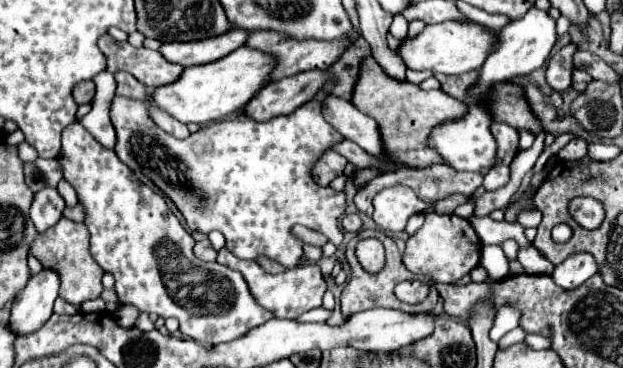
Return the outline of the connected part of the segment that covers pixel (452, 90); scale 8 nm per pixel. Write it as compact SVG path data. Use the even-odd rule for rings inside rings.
M473 70L469 74L461 74L461 76L453 76L453 78L449 78L445 74L435 74L435 78L439 80L441 90L445 94L449 94L449 96L465 102L467 100L467 90L469 90L469 86L473 86L477 82L479 74Z

